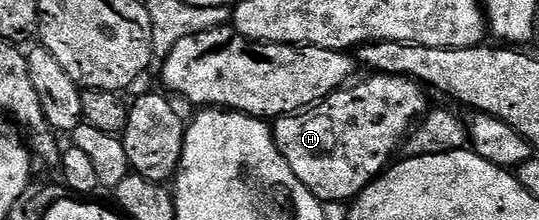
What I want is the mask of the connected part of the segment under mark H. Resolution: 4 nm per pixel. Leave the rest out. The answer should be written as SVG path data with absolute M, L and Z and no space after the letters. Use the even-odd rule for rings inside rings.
M368 74L365 80L358 80L330 93L327 100L307 110L275 117L271 125L280 152L286 162L290 162L290 170L298 174L298 182L305 184L321 202L355 200L370 181L393 163L396 147L407 141L412 129L430 108L425 85L409 76Z

